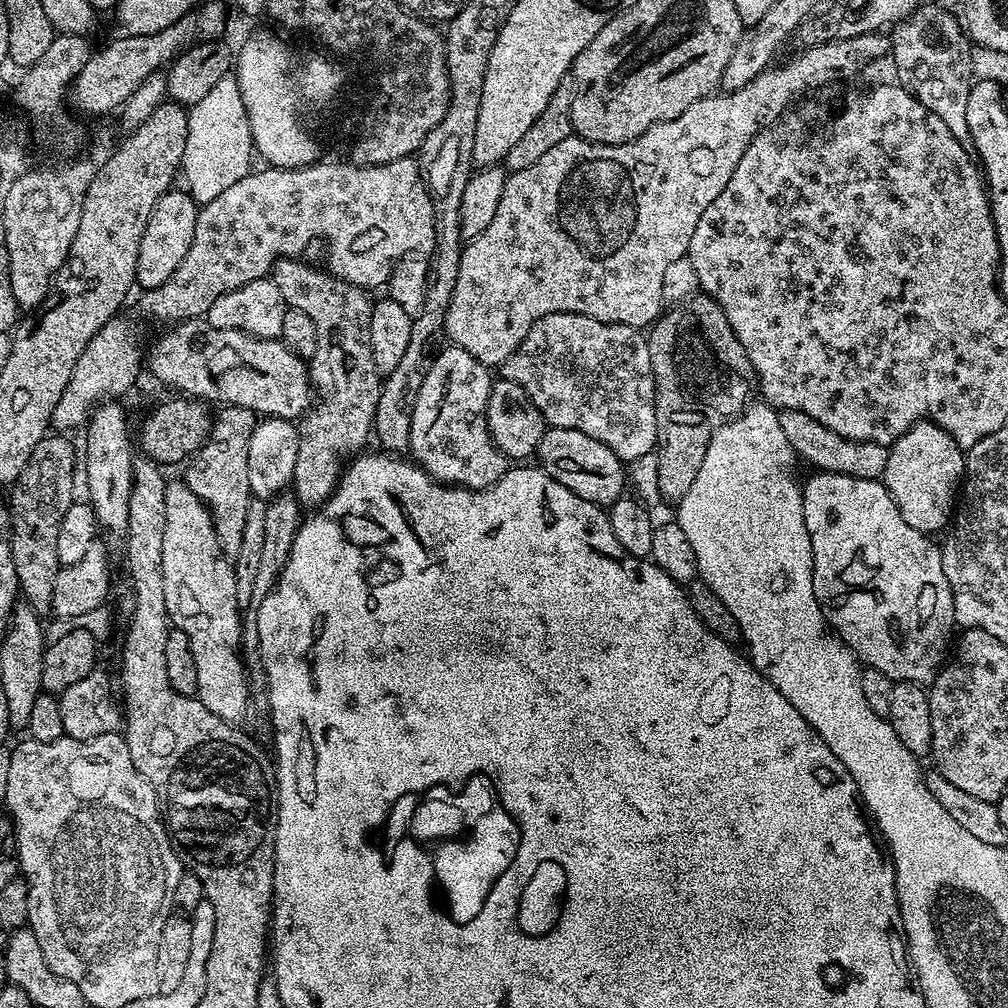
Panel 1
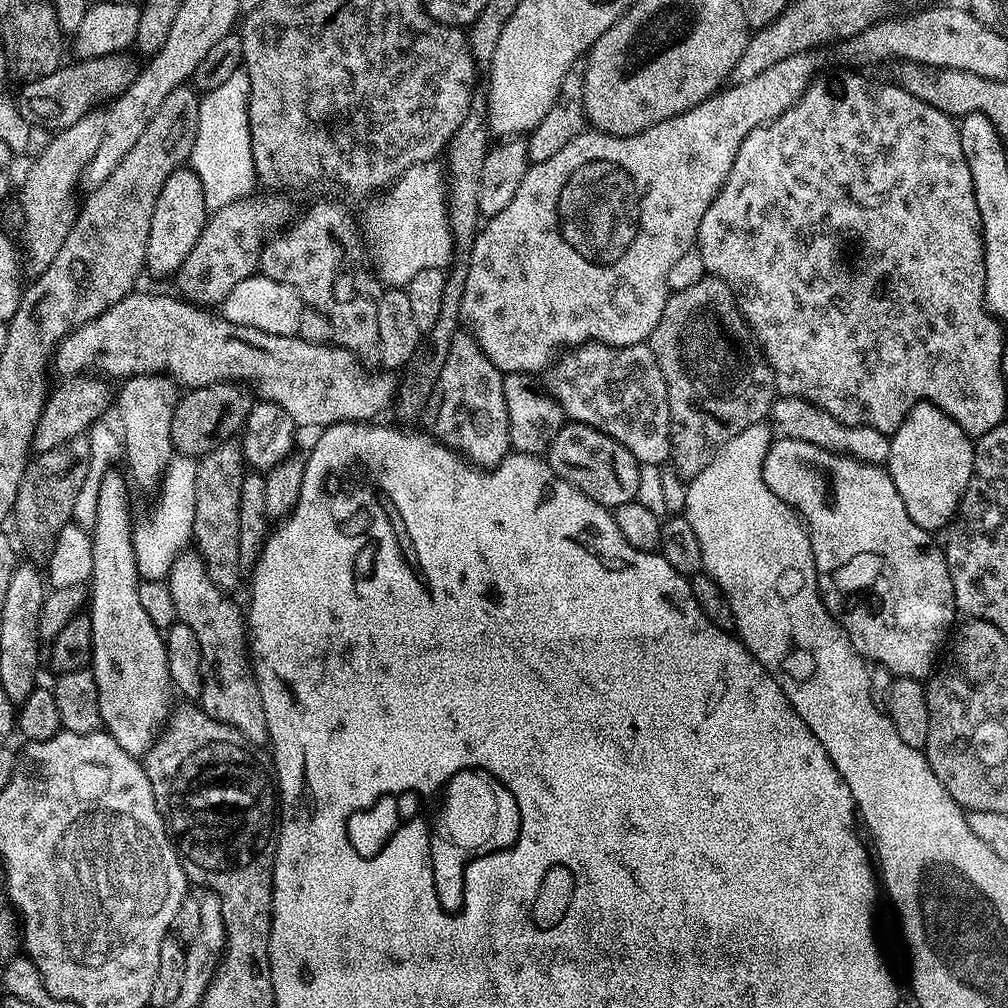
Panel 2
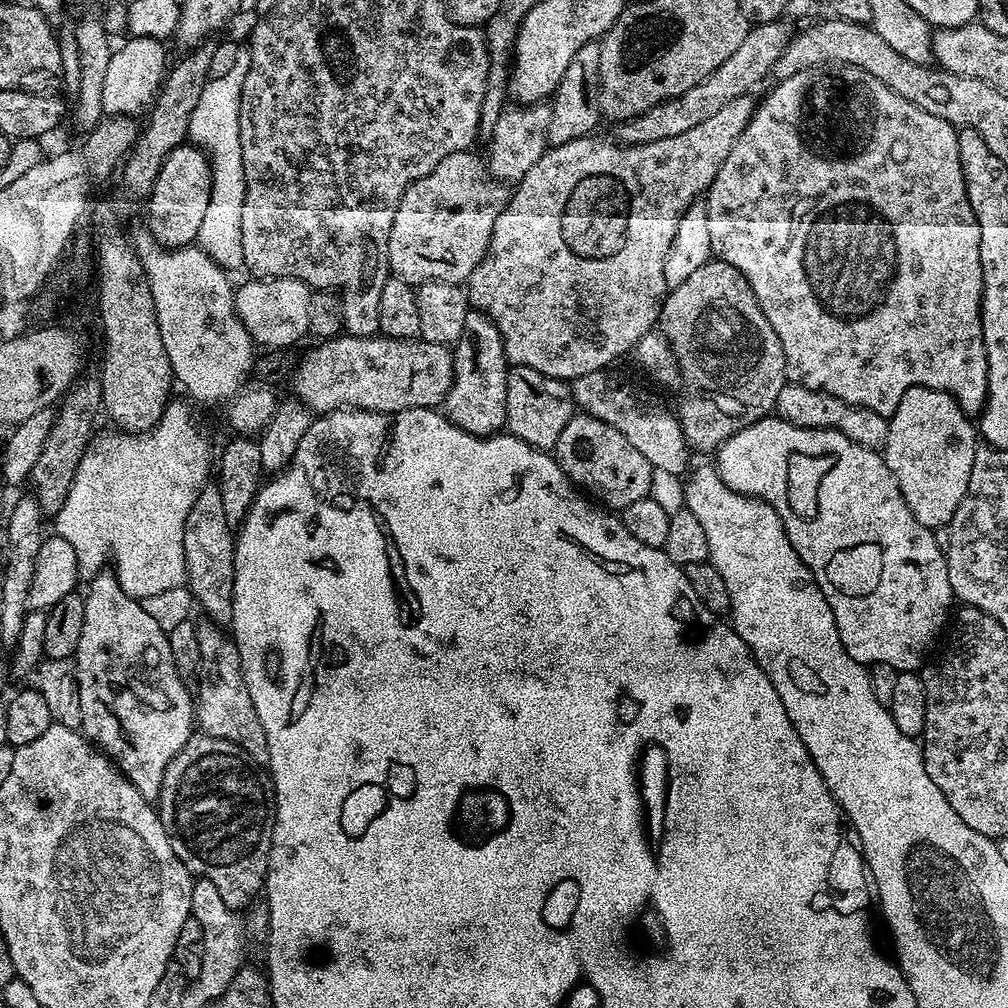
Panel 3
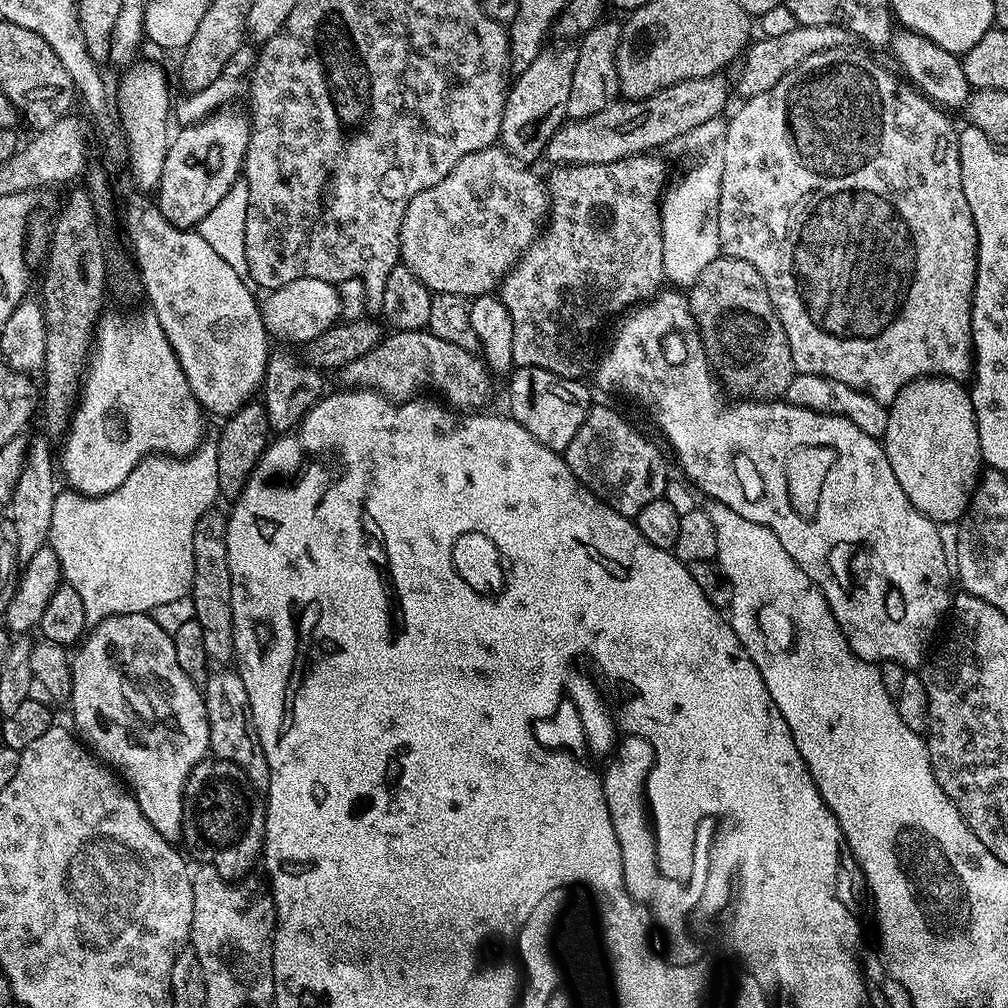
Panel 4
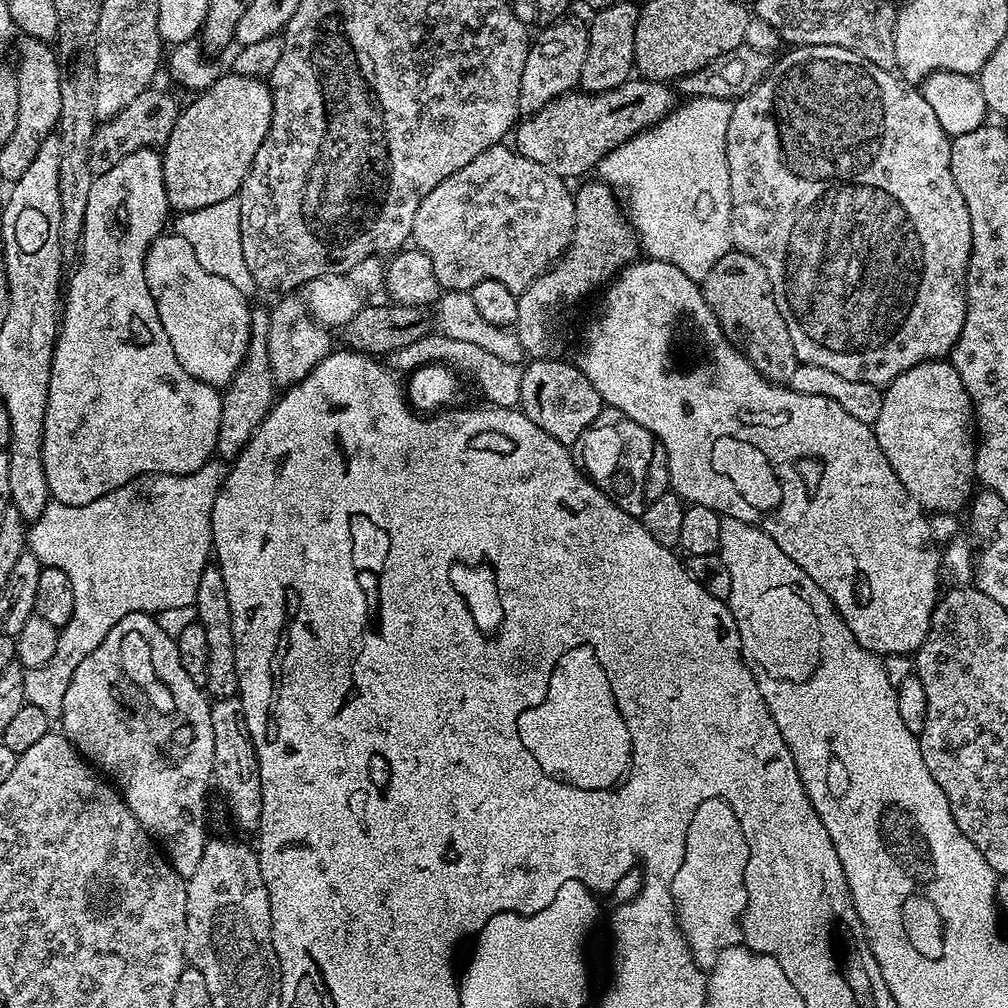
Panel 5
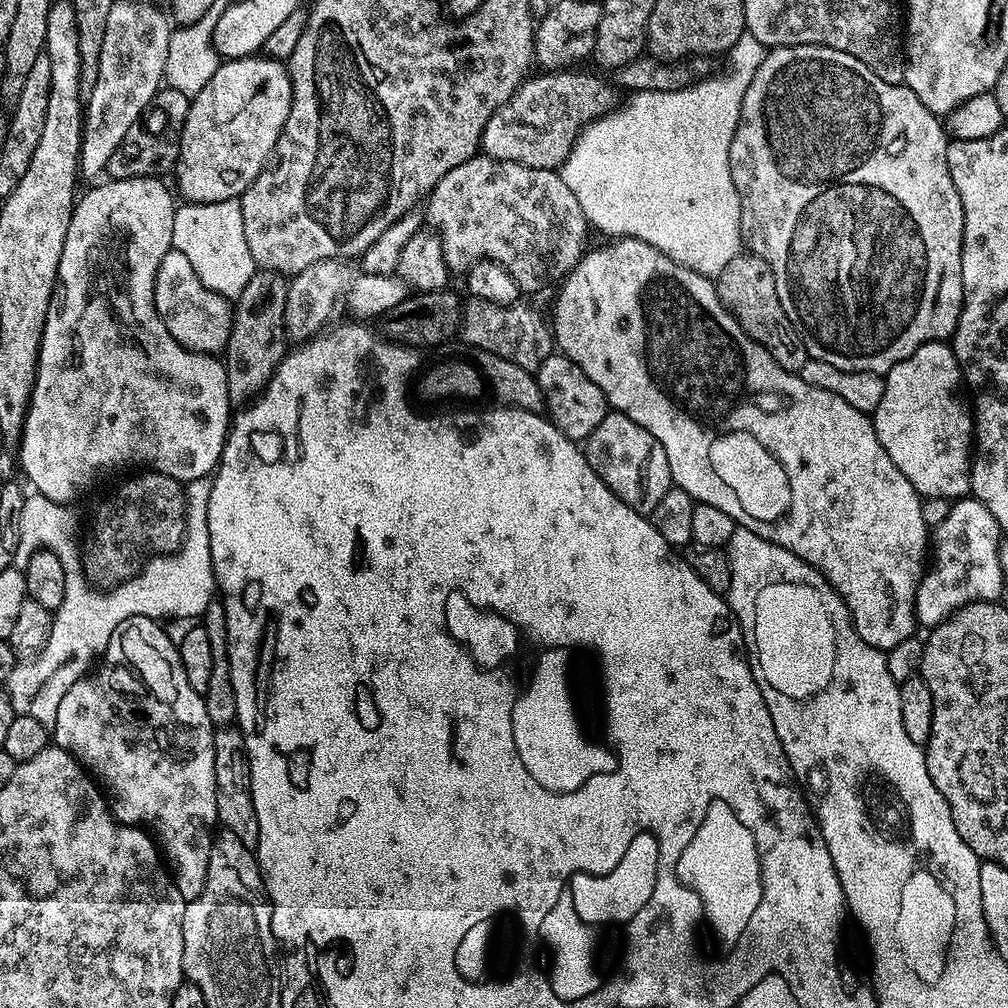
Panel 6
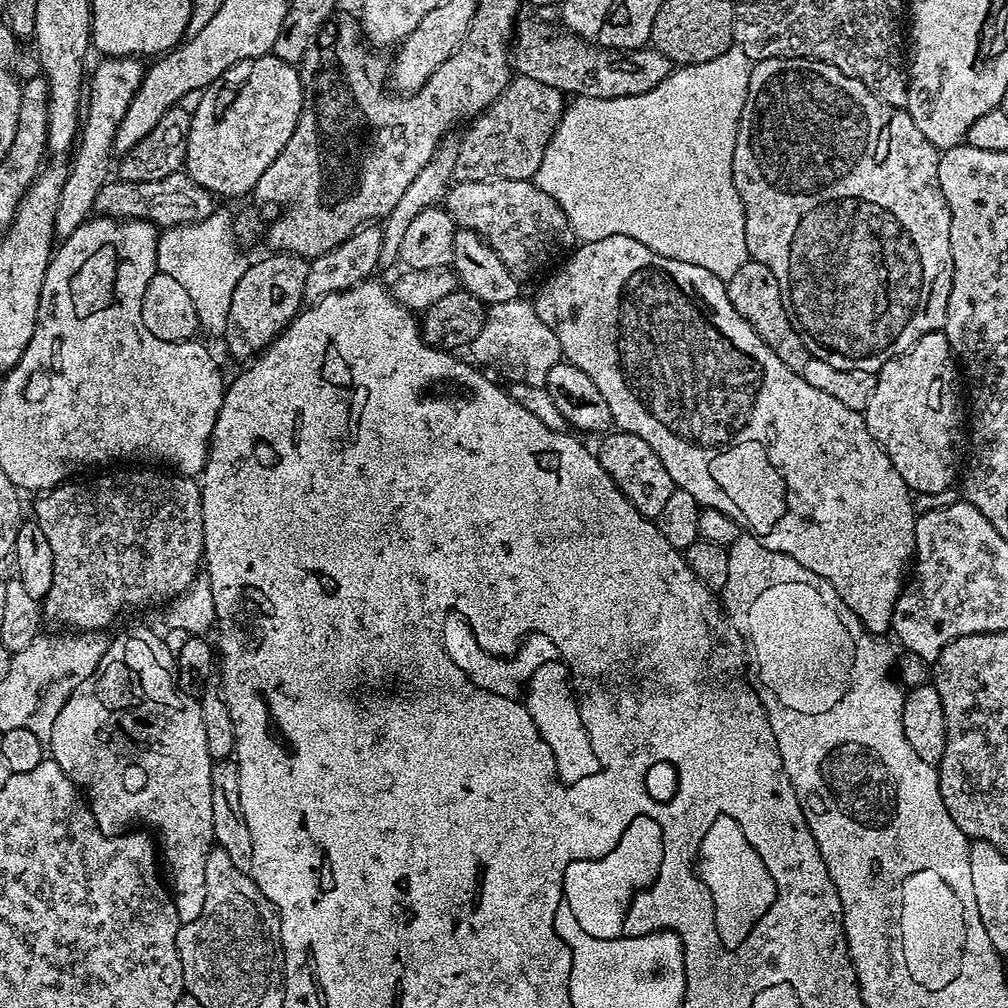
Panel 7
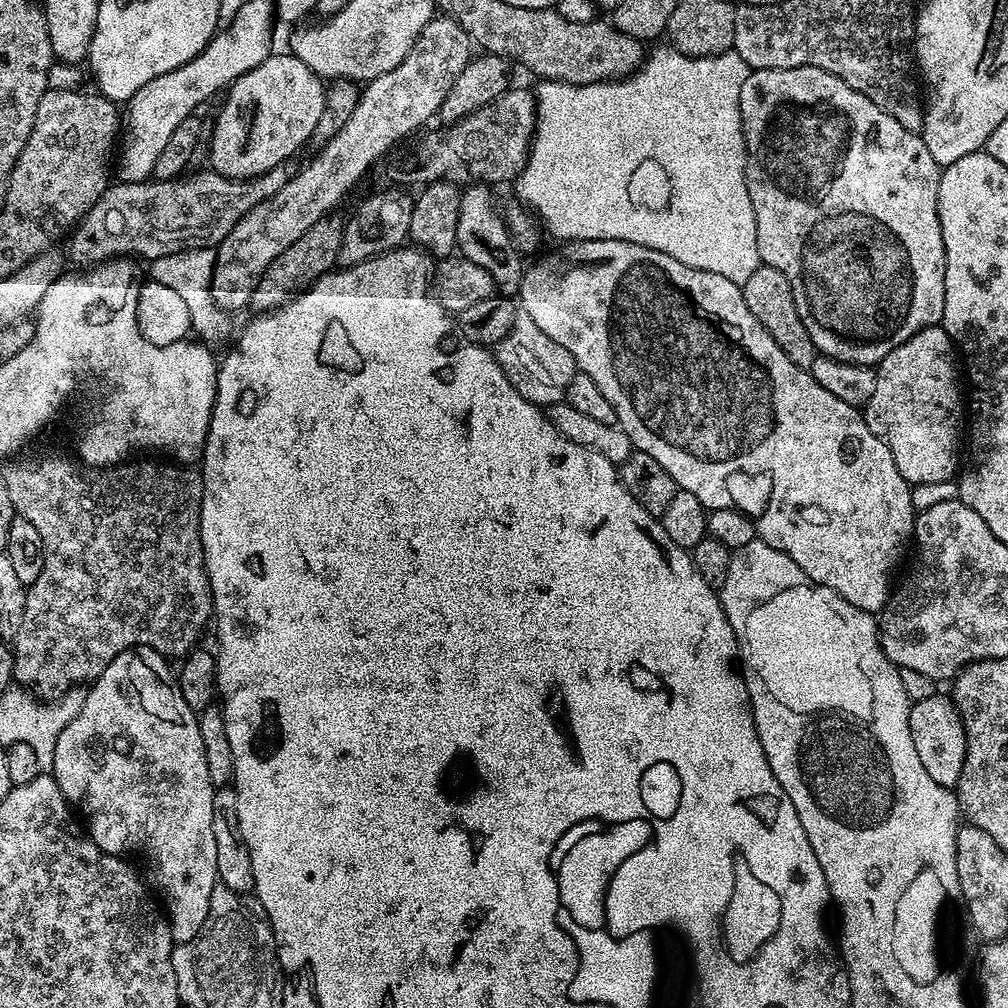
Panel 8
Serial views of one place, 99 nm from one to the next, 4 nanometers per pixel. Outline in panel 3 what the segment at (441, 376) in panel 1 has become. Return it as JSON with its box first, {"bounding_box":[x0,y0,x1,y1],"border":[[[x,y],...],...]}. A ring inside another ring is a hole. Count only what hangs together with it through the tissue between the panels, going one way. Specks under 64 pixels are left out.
{"bounding_box":[442,310,510,436],"border":[[[470,310],[466,314],[464,336],[454,348],[454,383],[442,401],[450,422],[475,436],[494,436],[506,424],[506,388],[510,361],[504,352],[504,339],[487,312]]]}

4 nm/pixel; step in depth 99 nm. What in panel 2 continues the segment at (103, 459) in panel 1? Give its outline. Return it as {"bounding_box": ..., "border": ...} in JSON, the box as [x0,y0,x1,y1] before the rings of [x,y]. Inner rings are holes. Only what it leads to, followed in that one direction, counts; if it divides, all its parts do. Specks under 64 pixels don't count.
{"bounding_box":[86,474,174,758],"border":[[[105,474],[100,479],[100,489],[96,499],[96,521],[92,523],[90,529],[92,578],[90,581],[90,603],[86,608],[86,615],[90,618],[90,626],[92,627],[90,671],[98,692],[98,714],[103,731],[107,732],[110,738],[114,738],[114,742],[126,754],[140,758],[151,748],[152,741],[163,729],[170,715],[168,703],[171,702],[172,696],[174,697],[174,689],[161,629],[156,629],[151,614],[144,609],[144,604],[140,601],[139,594],[136,593],[138,573],[136,571],[136,556],[132,549],[134,520],[133,517],[128,517],[128,494],[124,490],[125,477],[112,475]]]}

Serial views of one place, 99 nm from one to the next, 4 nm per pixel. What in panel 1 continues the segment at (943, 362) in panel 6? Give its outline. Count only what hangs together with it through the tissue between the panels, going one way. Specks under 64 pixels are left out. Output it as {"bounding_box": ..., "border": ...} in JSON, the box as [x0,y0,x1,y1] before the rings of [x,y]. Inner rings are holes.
{"bounding_box":[882,420,965,534],"border":[[[919,420],[906,430],[906,434],[899,436],[895,444],[891,445],[882,483],[887,486],[888,493],[894,498],[902,518],[906,518],[906,523],[914,526],[914,530],[925,534],[937,534],[936,532],[940,531],[943,533],[949,527],[958,504],[965,463],[965,449],[960,448],[958,442],[954,442],[954,438],[946,434],[946,430],[942,430],[930,420]]]}

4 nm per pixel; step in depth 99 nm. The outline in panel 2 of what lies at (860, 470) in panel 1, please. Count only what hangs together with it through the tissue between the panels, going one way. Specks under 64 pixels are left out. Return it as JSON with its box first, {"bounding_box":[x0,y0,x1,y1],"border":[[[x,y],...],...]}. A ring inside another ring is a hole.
{"bounding_box":[770,396,890,465],"border":[[[780,396],[772,403],[770,424],[785,440],[810,442],[814,446],[822,446],[841,456],[853,456],[855,460],[861,460],[864,464],[887,465],[890,454],[889,433],[879,432],[870,426],[842,422],[838,418],[834,418],[834,414],[814,406],[809,400],[793,396]]]}

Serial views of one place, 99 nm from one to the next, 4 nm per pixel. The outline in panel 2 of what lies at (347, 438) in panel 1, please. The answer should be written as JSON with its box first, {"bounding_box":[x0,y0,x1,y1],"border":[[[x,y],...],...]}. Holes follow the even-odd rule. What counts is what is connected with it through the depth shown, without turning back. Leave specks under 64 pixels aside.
{"bounding_box":[259,200,382,362],"border":[[[332,200],[310,205],[295,220],[296,217],[259,249],[259,275],[292,287],[305,306],[328,317],[331,339],[339,347],[368,362],[380,351],[378,302],[382,285],[366,263],[366,249],[357,221],[355,224],[347,210]]]}

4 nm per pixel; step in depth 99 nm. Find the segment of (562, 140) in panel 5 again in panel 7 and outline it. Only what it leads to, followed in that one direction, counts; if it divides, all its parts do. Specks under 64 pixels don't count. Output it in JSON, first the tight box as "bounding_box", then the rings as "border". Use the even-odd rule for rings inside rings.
{"bounding_box":[455,75,566,180],"border":[[[517,75],[499,98],[490,105],[487,112],[480,113],[468,126],[468,133],[460,136],[460,149],[455,179],[485,180],[486,178],[514,178],[532,180],[538,166],[542,166],[544,151],[547,150],[552,135],[556,132],[558,121],[566,107],[566,100],[557,88],[548,88],[546,82],[534,82],[534,78]]]}

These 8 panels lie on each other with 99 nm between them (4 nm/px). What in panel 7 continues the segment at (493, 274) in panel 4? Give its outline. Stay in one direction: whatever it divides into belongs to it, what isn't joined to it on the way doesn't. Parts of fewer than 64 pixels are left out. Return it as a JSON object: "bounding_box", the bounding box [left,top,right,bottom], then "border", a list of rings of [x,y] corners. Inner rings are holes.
{"bounding_box":[446,176,574,278],"border":[[[497,176],[485,180],[462,180],[448,189],[446,207],[457,225],[482,236],[517,278],[542,271],[574,240],[572,224],[559,202],[532,180]]]}

